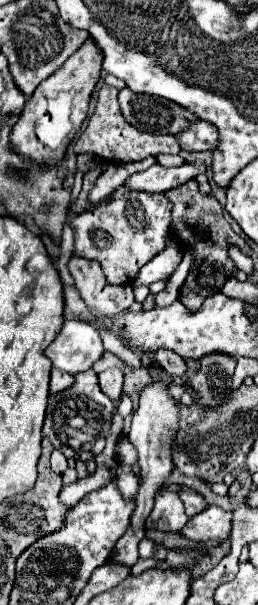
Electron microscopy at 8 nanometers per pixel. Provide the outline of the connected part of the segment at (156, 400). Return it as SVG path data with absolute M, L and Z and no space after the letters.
M153 382L151 386L147 386L139 398L139 408L133 412L133 420L131 420L131 428L129 428L127 436L139 450L141 484L139 484L139 494L135 498L137 508L133 510L133 520L129 524L129 532L125 532L125 536L121 536L121 540L115 544L111 558L109 558L111 564L133 566L137 562L137 558L139 558L137 546L139 546L141 538L145 536L145 520L147 520L149 512L153 510L155 492L161 486L169 484L169 476L171 476L171 468L173 468L171 444L173 444L173 434L179 428L179 408L175 406L167 388L169 388L169 384L161 384L161 382Z

